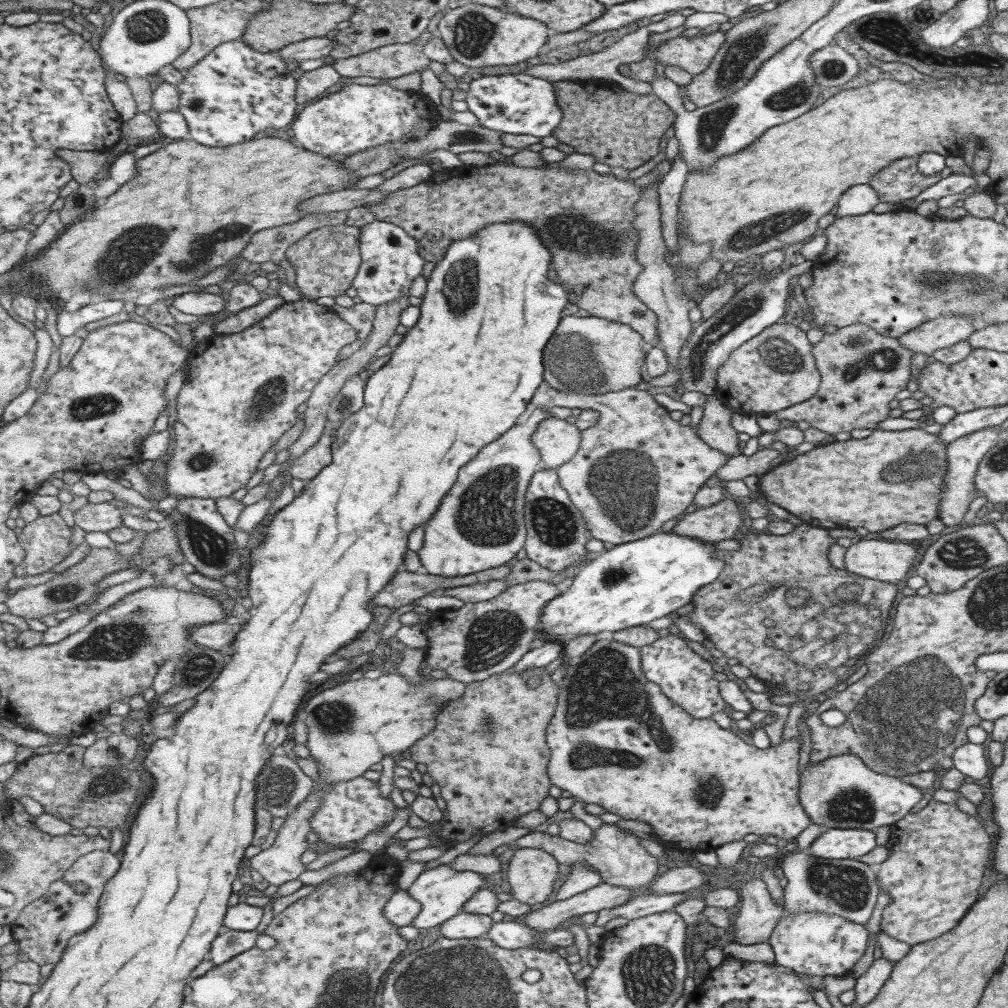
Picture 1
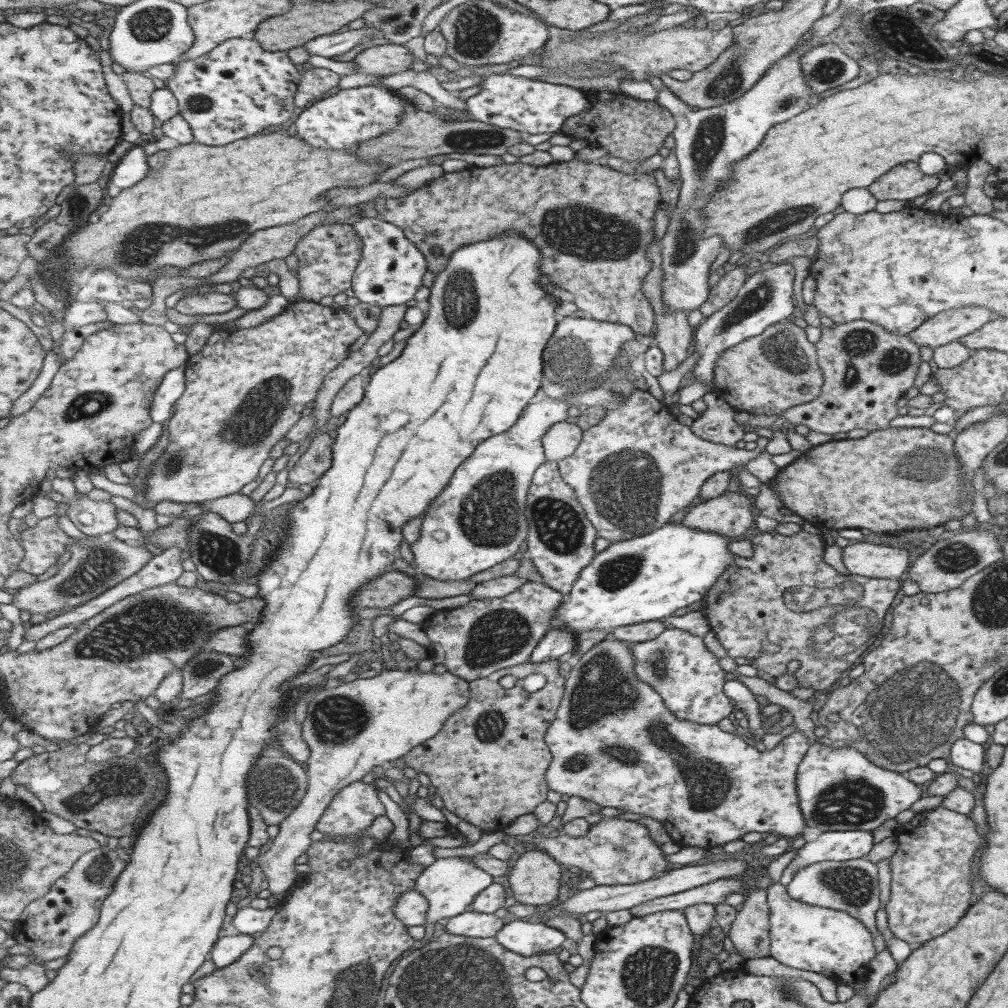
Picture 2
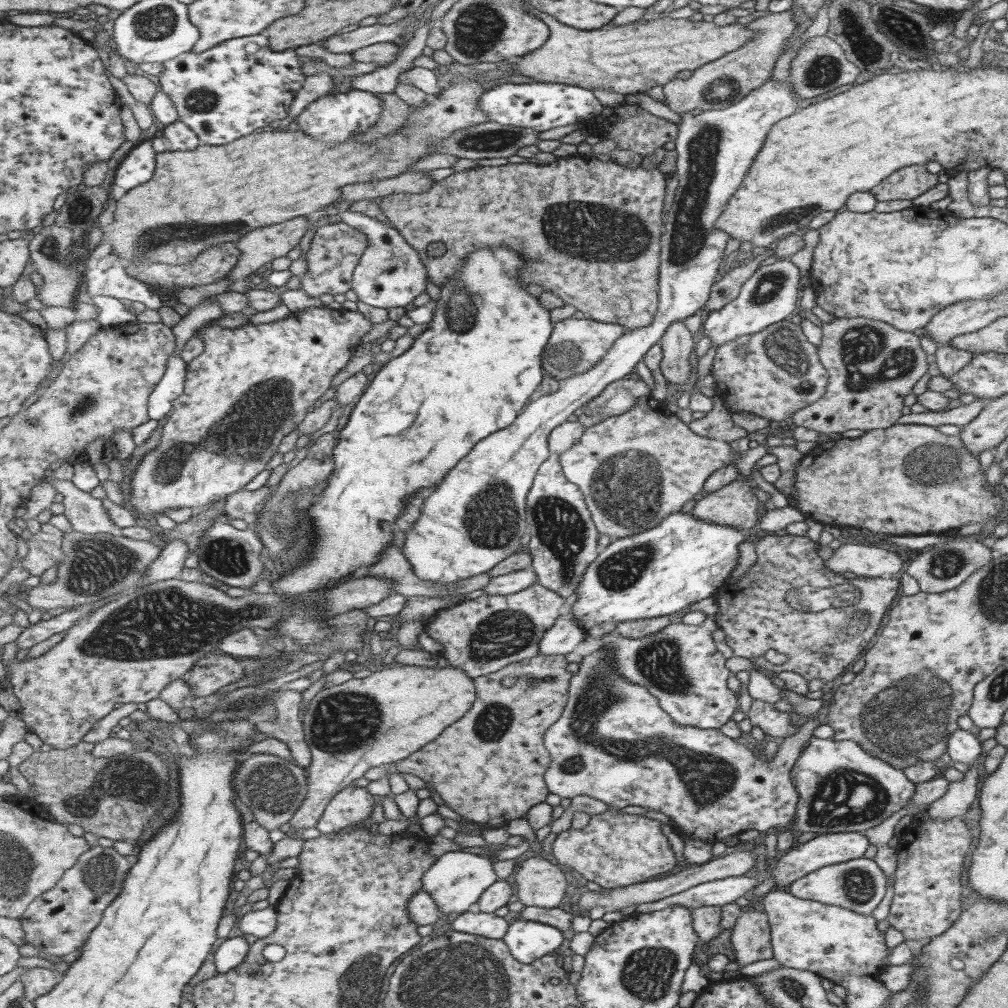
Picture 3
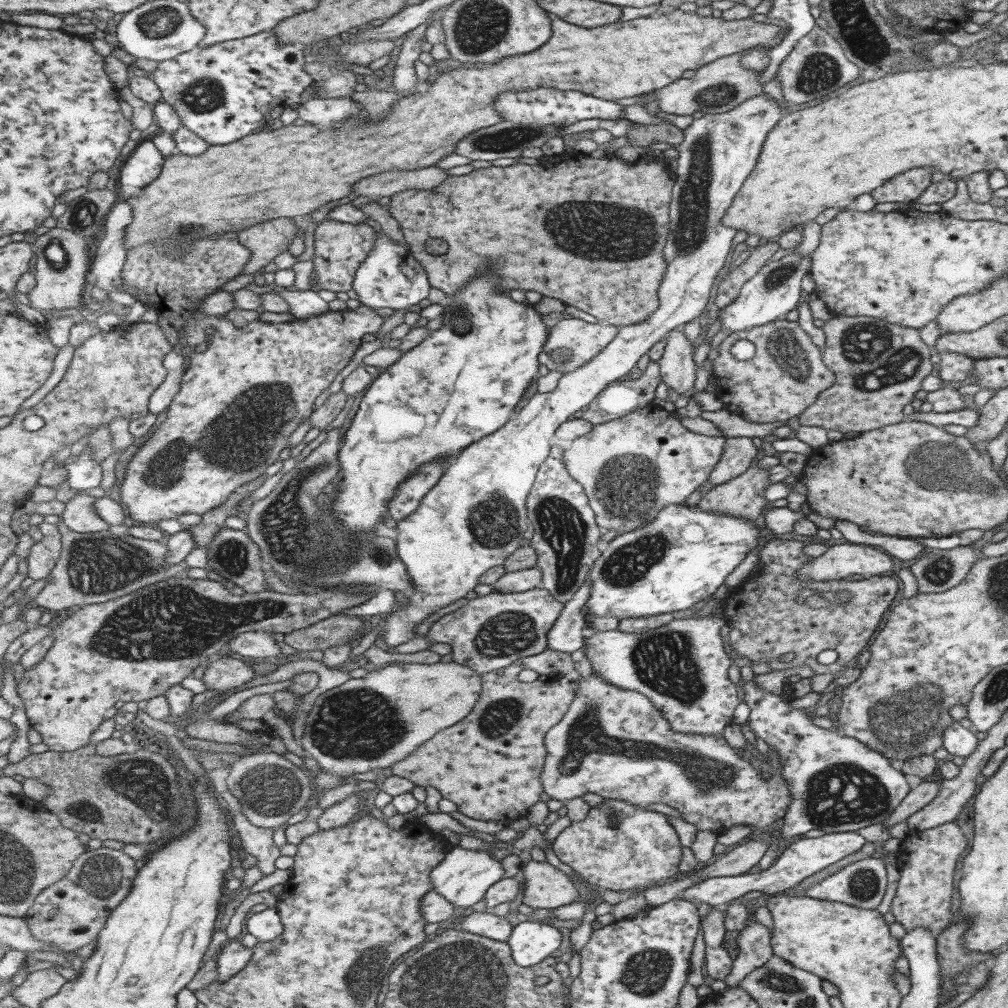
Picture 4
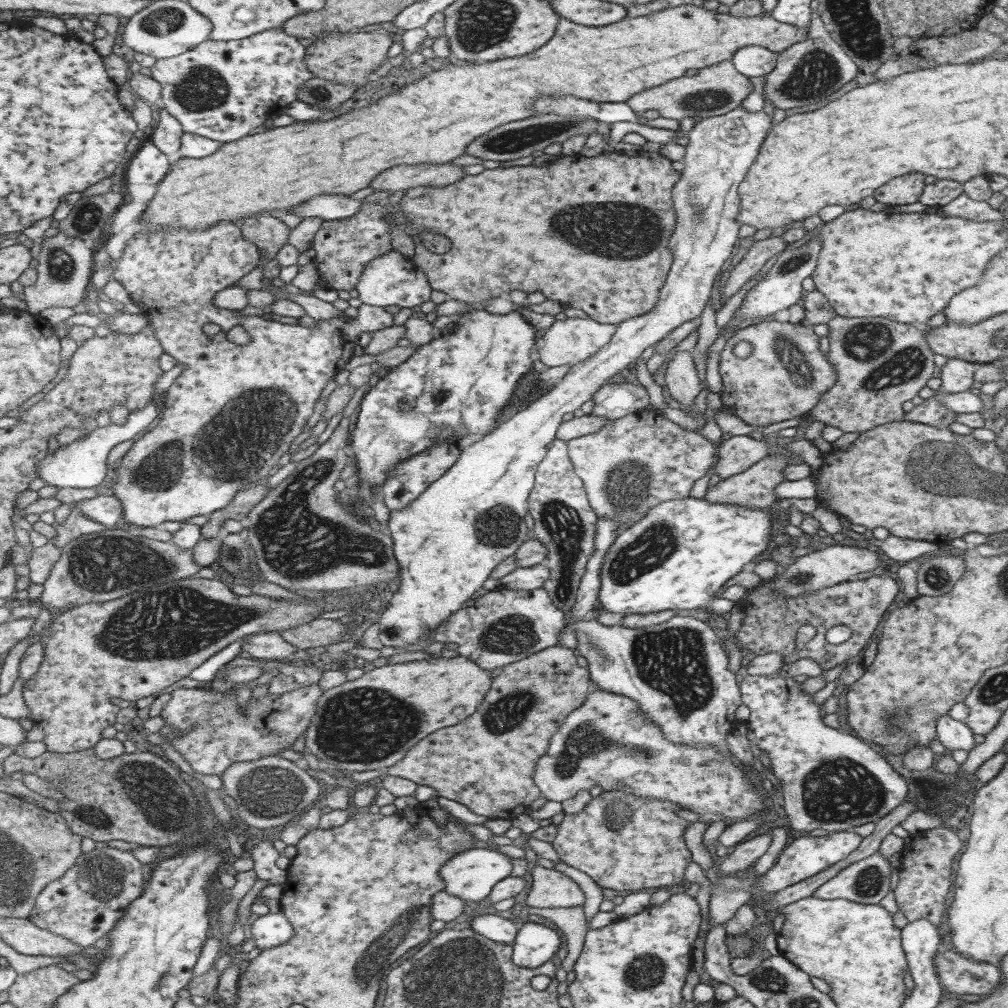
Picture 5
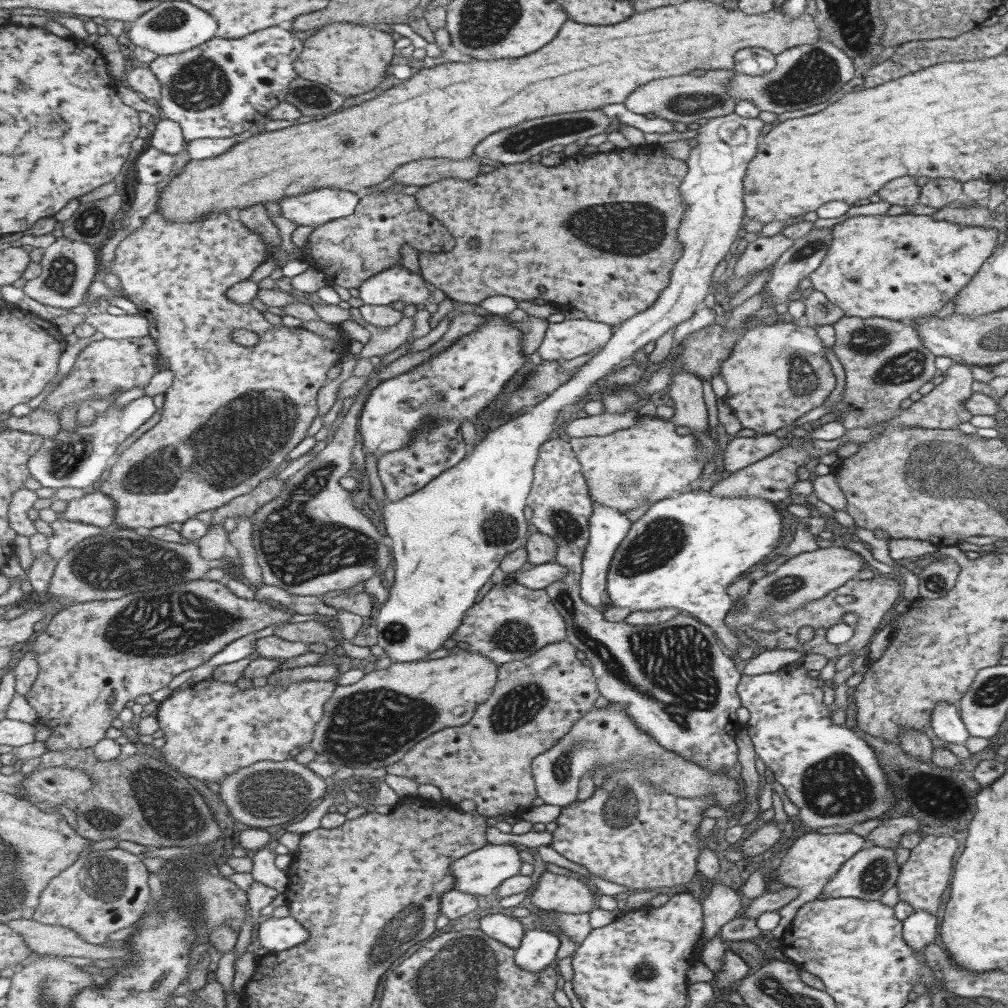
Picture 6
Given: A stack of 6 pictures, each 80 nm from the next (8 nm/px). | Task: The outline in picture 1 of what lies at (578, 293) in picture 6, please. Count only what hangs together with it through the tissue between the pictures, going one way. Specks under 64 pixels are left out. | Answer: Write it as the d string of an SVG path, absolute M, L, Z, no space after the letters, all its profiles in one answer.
M513 164L463 166L437 173L435 178L427 183L390 192L379 203L369 204L367 208L375 216L375 220L392 222L416 238L422 255L434 264L444 259L451 243L477 234L485 224L501 223L505 220L523 220L527 224L533 224L539 236L543 236L543 244L551 248L553 258L550 260L550 268L557 272L559 285L577 292L581 286L581 300L576 305L578 308L586 310L590 316L631 327L643 342L655 342L658 340L656 316L631 292L634 280L641 272L640 264L634 255L638 236L632 227L632 218L636 213L635 201L642 191L642 186L637 187L631 181L619 181L610 173L599 175L591 169L548 169L545 166L519 167Z

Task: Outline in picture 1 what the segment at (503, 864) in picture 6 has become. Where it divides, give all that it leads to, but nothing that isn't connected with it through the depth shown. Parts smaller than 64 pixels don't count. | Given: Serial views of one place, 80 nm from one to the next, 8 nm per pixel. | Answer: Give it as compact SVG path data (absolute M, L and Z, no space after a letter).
M441 864L431 870L422 872L408 888L409 894L421 903L421 914L415 918L413 927L417 929L428 929L440 927L447 920L451 920L463 912L463 908L469 903L470 899L483 890L483 886L490 885L490 881L485 880L486 876L477 872L459 872L453 870L451 864Z

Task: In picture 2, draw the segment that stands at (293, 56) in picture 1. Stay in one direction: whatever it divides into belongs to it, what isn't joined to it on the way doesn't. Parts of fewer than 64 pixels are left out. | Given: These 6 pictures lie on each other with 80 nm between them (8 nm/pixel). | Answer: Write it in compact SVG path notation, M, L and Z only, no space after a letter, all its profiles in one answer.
M373 29L365 30L350 30L345 33L329 34L327 36L319 36L304 44L304 47L311 56L319 55L331 58L338 54L345 54L349 50L353 50L355 46L359 44L365 44L371 38L373 33L376 33Z

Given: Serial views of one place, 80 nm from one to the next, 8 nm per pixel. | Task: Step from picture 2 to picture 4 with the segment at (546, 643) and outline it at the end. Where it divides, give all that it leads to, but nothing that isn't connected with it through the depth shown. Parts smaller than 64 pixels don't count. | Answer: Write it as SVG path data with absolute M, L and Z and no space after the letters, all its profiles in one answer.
M588 575L582 585L562 606L558 620L546 636L547 649L563 653L572 653L583 644L583 634L588 626L588 618L582 612L590 593Z

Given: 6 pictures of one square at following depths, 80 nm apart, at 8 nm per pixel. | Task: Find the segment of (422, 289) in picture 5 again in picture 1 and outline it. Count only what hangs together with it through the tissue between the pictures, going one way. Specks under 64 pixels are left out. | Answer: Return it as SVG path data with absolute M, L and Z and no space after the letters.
M375 220L360 230L362 243L362 265L353 288L361 302L381 306L382 304L408 297L413 280L423 272L427 259L422 255L416 238L404 228L392 222Z

